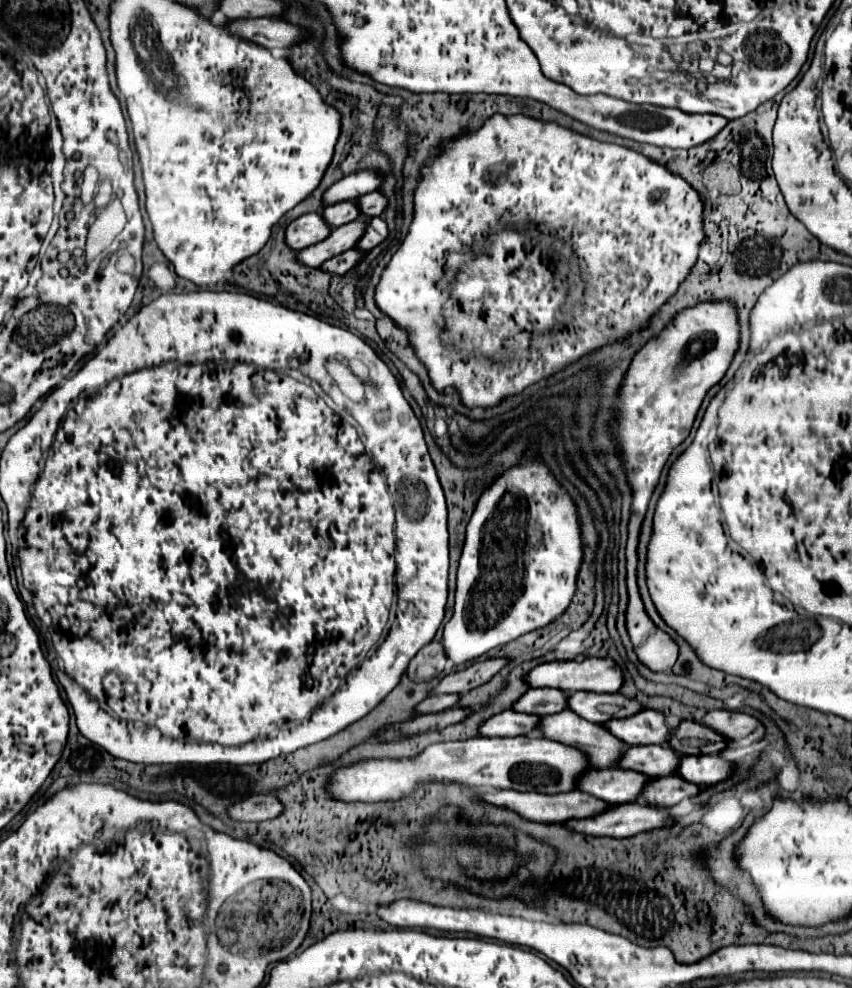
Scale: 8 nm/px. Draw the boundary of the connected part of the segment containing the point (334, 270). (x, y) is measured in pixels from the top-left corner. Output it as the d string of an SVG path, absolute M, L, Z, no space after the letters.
M351 248L351 250L345 250L345 252L339 254L339 256L329 258L329 260L321 266L321 270L331 272L331 274L345 274L345 272L349 272L351 268L355 268L363 258L365 258L365 252L361 252L359 248Z

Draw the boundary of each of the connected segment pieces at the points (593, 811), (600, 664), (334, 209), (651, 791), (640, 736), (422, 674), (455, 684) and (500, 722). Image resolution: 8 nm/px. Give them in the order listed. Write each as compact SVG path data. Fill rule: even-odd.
M497 790L493 794L483 794L483 800L495 806L505 806L523 818L535 820L535 822L569 822L579 818L597 816L597 812L603 812L605 808L611 808L611 804L605 804L603 800L597 800L595 796L589 796L587 792L565 792L565 794L533 794L533 792L513 792L513 790Z
M583 658L583 660L567 660L567 662L547 662L539 664L533 668L527 676L527 682L531 688L563 688L567 692L577 692L577 690L589 690L589 692L619 692L625 678L621 668L611 660L611 658Z
M345 200L345 202L341 202L341 204L331 204L331 206L327 206L325 212L323 212L323 218L325 218L327 224L333 226L333 228L343 226L343 224L349 224L349 222L357 220L359 216L361 216L361 212L359 212L357 204L351 202L351 200Z
M665 776L665 778L655 778L651 780L643 794L641 800L645 800L647 804L653 806L661 806L661 808L671 808L675 804L679 804L683 798L693 798L701 792L701 786L697 784L689 784L687 780L681 780L681 776Z
M643 710L635 716L611 720L605 724L617 738L625 740L629 746L641 744L667 744L671 728L665 724L665 716L657 710Z
M431 642L423 650L417 652L417 656L409 664L409 678L417 682L429 682L437 678L445 668L447 656L441 642Z
M491 658L485 662L475 662L465 670L453 672L445 676L439 686L433 690L433 694L465 694L485 682L489 682L509 660L507 658Z
M505 710L481 724L481 736L521 736L537 730L541 716Z

